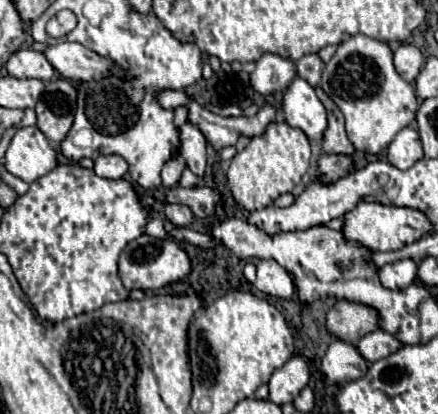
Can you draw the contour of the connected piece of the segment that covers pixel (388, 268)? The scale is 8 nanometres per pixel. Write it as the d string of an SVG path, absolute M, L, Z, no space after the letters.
M401 260L393 264L385 264L379 270L381 284L389 290L403 290L417 278L417 264L413 260Z

